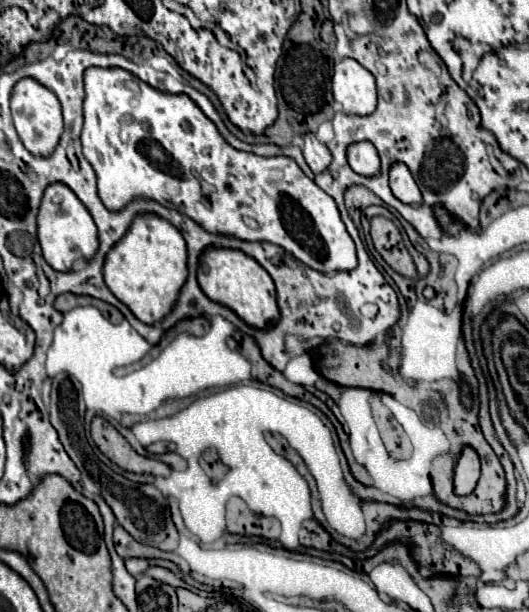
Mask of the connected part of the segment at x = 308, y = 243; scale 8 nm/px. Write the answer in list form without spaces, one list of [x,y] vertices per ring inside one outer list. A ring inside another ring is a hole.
[[[119,68],[85,70],[85,94],[83,154],[97,174],[99,198],[107,210],[119,212],[135,198],[155,200],[165,208],[189,216],[211,234],[233,236],[247,242],[271,242],[317,272],[333,274],[357,268],[355,244],[341,222],[335,200],[309,180],[291,158],[261,158],[231,148],[189,96],[157,92]]]

